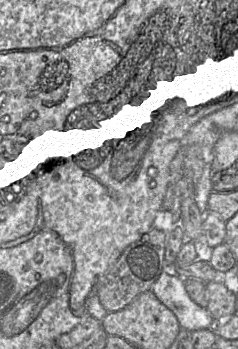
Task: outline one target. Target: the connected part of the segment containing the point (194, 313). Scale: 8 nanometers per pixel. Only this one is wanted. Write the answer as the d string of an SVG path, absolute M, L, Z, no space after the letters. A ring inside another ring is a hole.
M167 265L153 283L151 291L176 316L180 327L187 331L214 328L216 320L206 308L196 304L188 295L184 279Z

